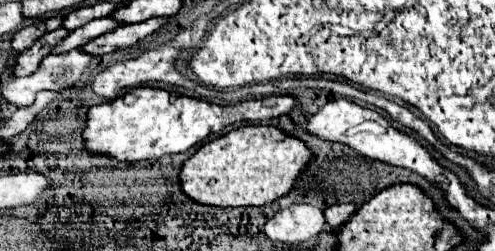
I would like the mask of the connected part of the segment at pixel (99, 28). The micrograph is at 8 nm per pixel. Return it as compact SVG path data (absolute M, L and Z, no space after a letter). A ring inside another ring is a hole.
M111 16L93 20L93 22L89 22L89 24L81 26L81 28L77 28L77 30L73 30L63 42L59 42L59 44L55 46L53 52L55 52L55 54L59 54L59 52L69 52L69 50L79 48L79 46L87 44L89 40L93 40L93 38L105 34L105 32L113 32L113 30L119 28L119 26L121 26L121 24L119 24L115 18L111 18Z

